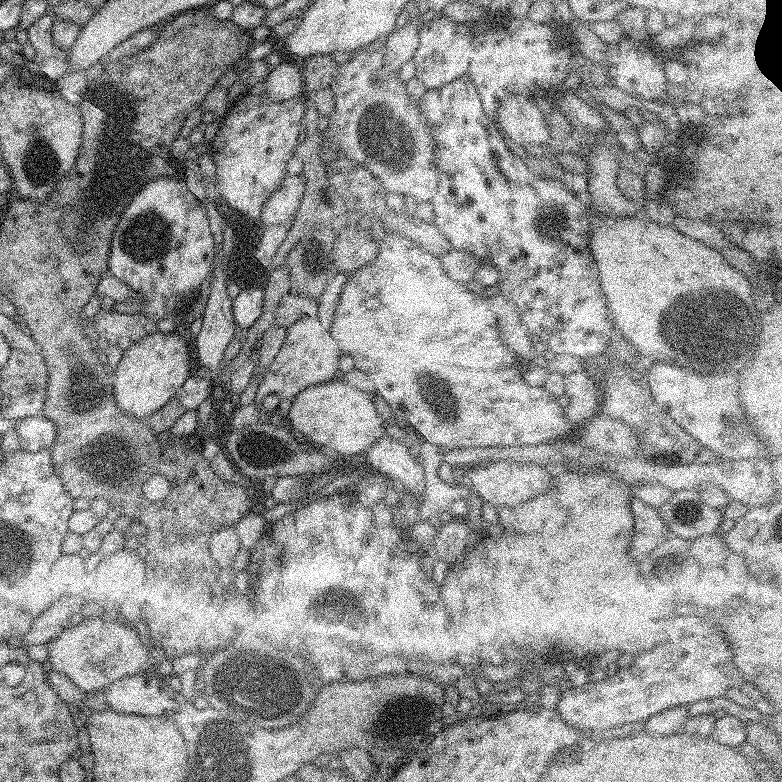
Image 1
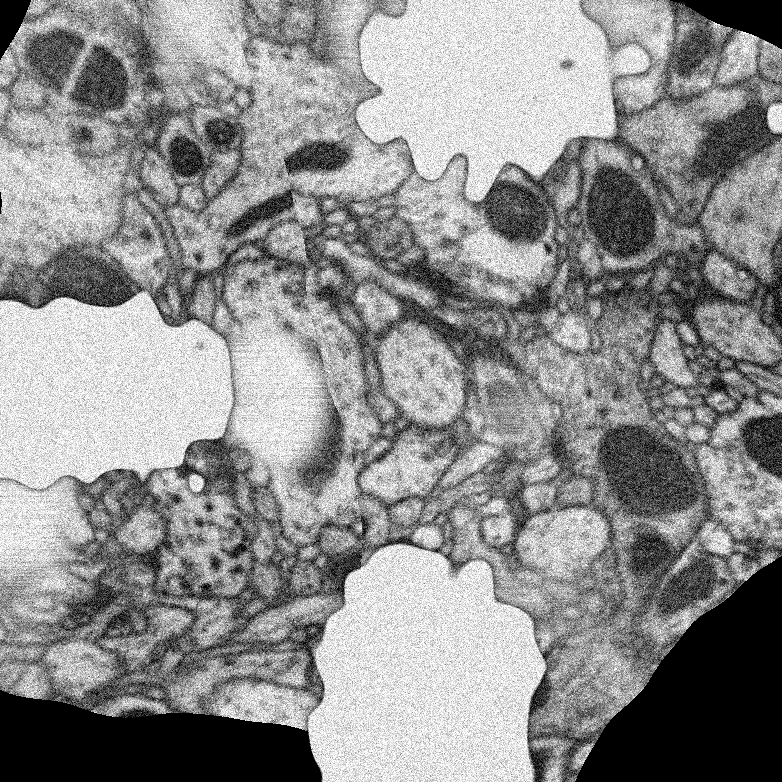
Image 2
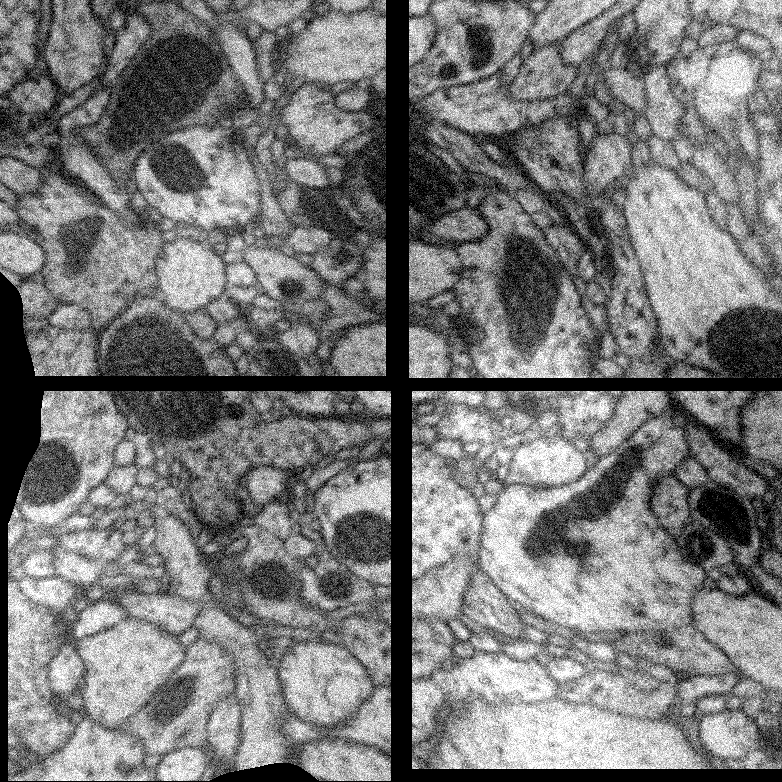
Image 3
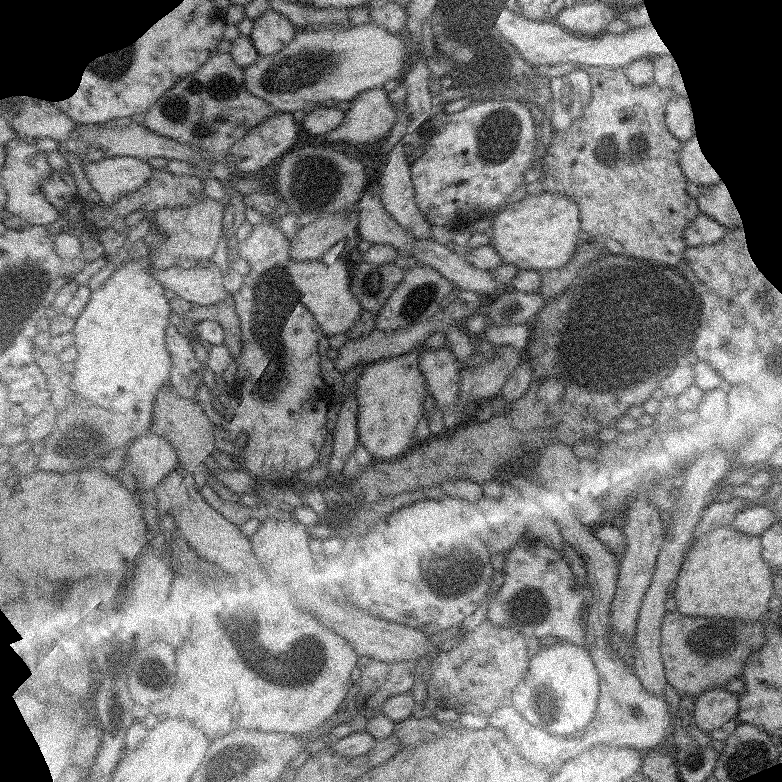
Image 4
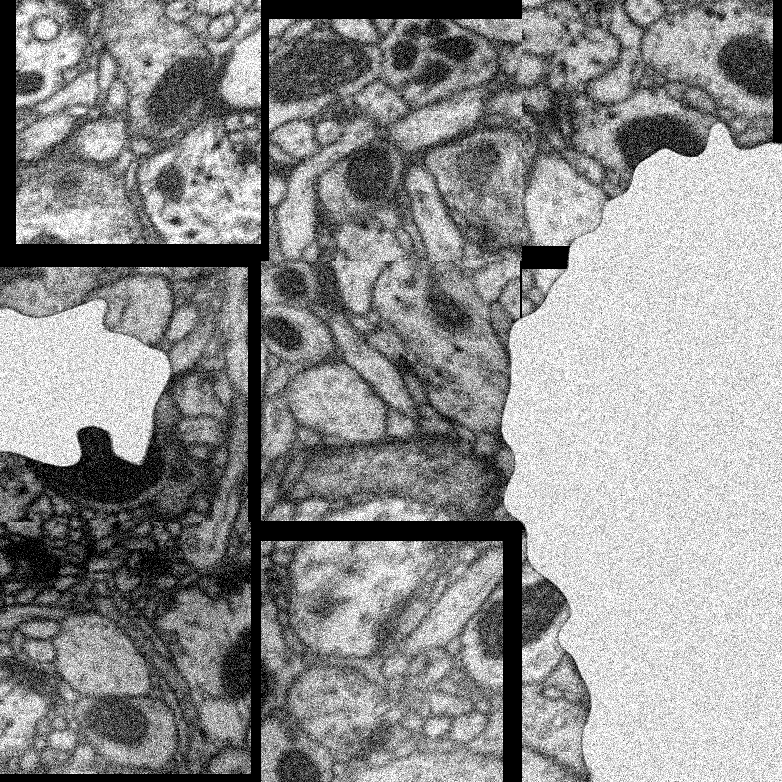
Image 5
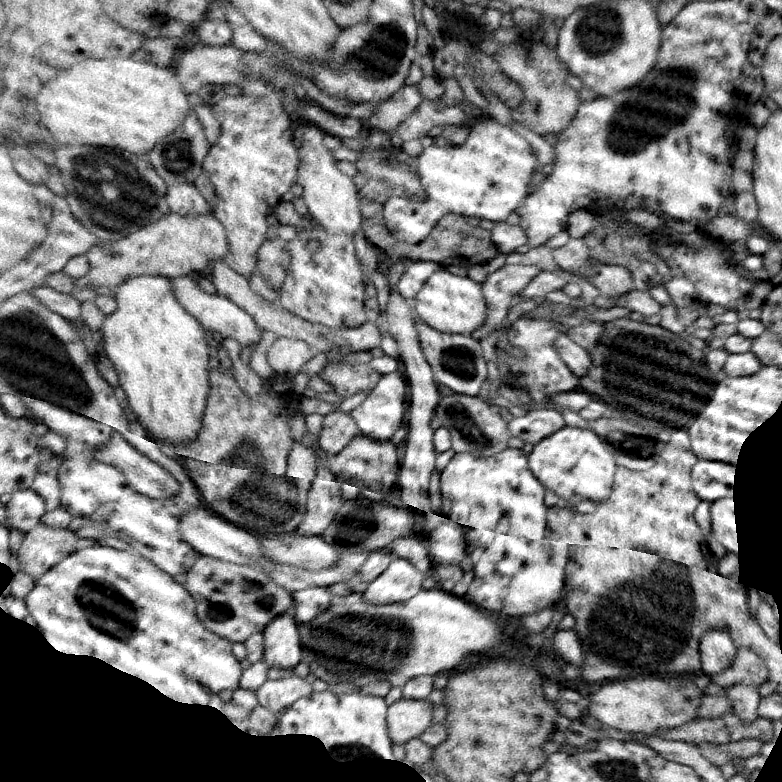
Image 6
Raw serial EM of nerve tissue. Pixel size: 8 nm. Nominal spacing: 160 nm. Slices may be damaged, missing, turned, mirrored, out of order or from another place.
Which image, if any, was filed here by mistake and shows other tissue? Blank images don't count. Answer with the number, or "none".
none

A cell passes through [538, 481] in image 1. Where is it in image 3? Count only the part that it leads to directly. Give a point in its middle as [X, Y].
[553, 461]

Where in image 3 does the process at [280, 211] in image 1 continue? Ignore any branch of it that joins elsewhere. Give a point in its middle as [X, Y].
[309, 174]

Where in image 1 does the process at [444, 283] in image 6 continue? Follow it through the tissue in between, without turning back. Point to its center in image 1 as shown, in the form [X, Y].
[338, 417]

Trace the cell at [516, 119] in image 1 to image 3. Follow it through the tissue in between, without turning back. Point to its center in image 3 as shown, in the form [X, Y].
[609, 156]

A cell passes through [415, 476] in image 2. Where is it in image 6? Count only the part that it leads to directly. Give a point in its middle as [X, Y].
[381, 415]

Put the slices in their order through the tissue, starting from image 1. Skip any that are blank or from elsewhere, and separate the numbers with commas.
1, 2, 3, 4, 5, 6

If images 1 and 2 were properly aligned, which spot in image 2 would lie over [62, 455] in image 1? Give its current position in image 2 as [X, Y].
[689, 501]

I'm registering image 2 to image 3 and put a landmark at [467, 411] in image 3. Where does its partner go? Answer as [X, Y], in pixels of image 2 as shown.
[373, 290]

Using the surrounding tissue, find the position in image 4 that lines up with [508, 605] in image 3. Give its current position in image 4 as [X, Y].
[356, 683]

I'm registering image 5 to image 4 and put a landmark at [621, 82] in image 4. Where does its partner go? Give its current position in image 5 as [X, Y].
[22, 205]

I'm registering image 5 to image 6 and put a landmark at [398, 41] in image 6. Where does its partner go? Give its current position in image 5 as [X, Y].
[489, 653]

